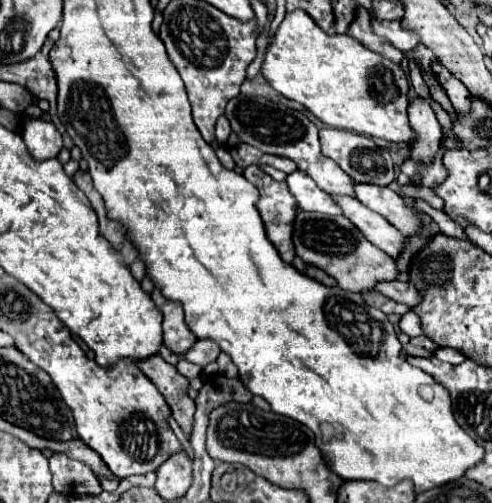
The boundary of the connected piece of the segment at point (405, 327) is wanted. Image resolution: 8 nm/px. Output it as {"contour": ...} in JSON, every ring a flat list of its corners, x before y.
{"contour":[[409,311,409,313,405,313,405,315,401,317,399,327,401,327,401,331,403,331,403,333,407,333,409,337,423,335,423,329,421,329,421,319,419,319,413,311]]}

